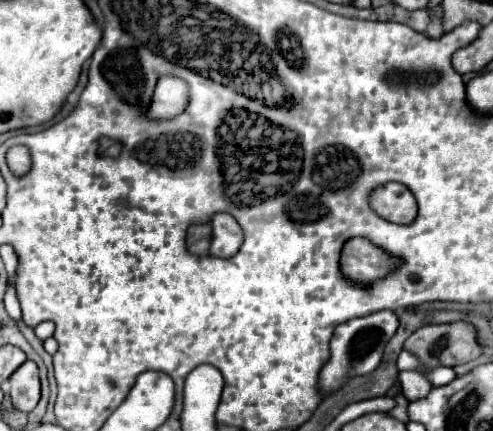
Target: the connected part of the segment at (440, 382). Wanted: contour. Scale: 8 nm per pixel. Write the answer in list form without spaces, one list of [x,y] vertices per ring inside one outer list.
[[[440,366],[440,368],[434,368],[428,376],[430,376],[430,382],[434,386],[444,386],[444,384],[448,384],[448,382],[452,382],[456,378],[456,372],[452,368]]]

